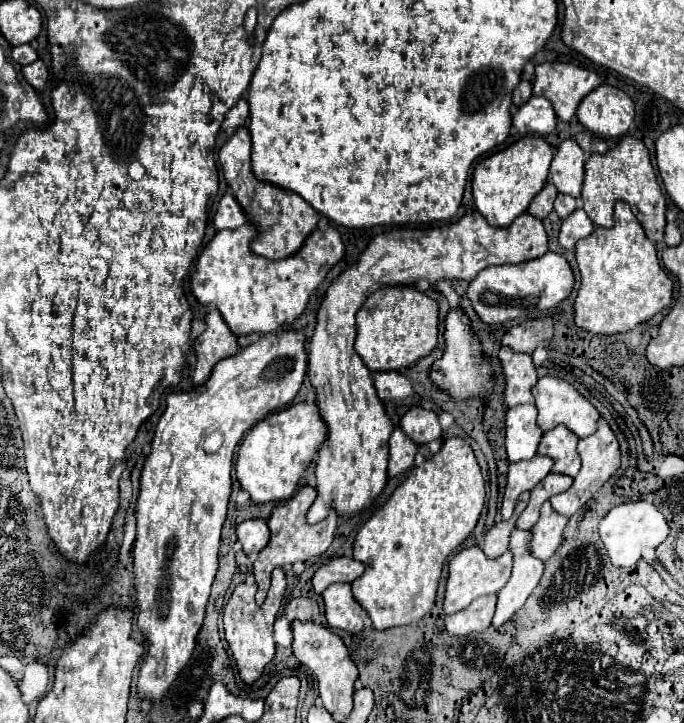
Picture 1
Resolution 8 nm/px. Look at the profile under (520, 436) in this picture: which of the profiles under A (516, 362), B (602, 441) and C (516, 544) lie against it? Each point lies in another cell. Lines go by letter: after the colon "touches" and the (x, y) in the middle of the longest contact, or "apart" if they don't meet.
A: touches (520, 405)
B: apart
C: apart

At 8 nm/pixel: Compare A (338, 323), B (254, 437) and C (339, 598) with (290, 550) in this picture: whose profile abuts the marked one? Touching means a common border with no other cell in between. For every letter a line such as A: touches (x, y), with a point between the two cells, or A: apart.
A: touches (326, 515)
B: touches (293, 494)
C: apart

